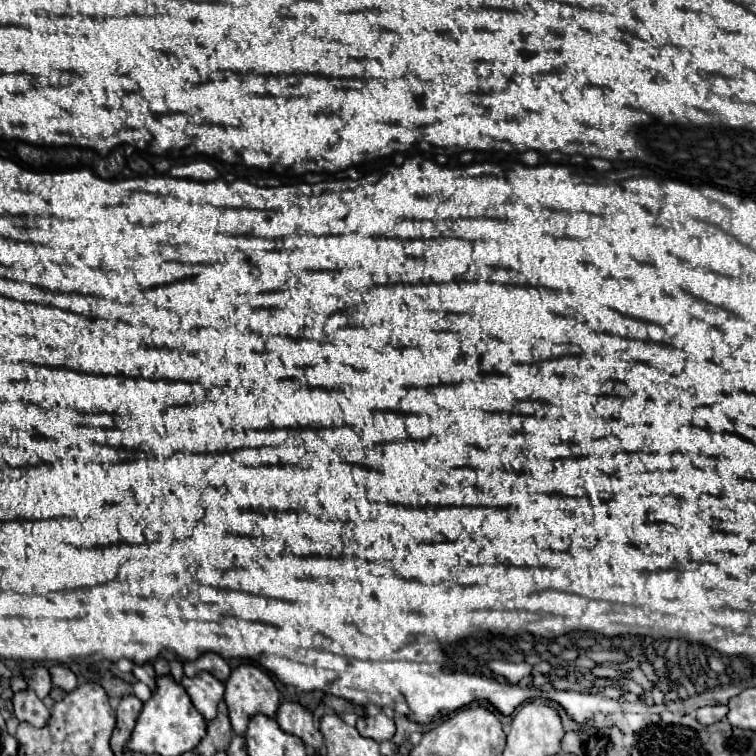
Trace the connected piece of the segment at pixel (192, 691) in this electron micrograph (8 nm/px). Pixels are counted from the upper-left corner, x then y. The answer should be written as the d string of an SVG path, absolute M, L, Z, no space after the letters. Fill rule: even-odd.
M207 671L197 673L193 679L191 677L183 677L181 685L187 689L195 709L207 721L215 719L215 715L217 715L217 703L223 697L225 685L213 673L207 673Z

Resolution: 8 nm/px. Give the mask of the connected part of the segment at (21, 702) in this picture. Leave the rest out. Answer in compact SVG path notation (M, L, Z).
M23 689L13 695L13 713L19 721L27 721L35 727L43 727L49 719L49 709L33 689Z

